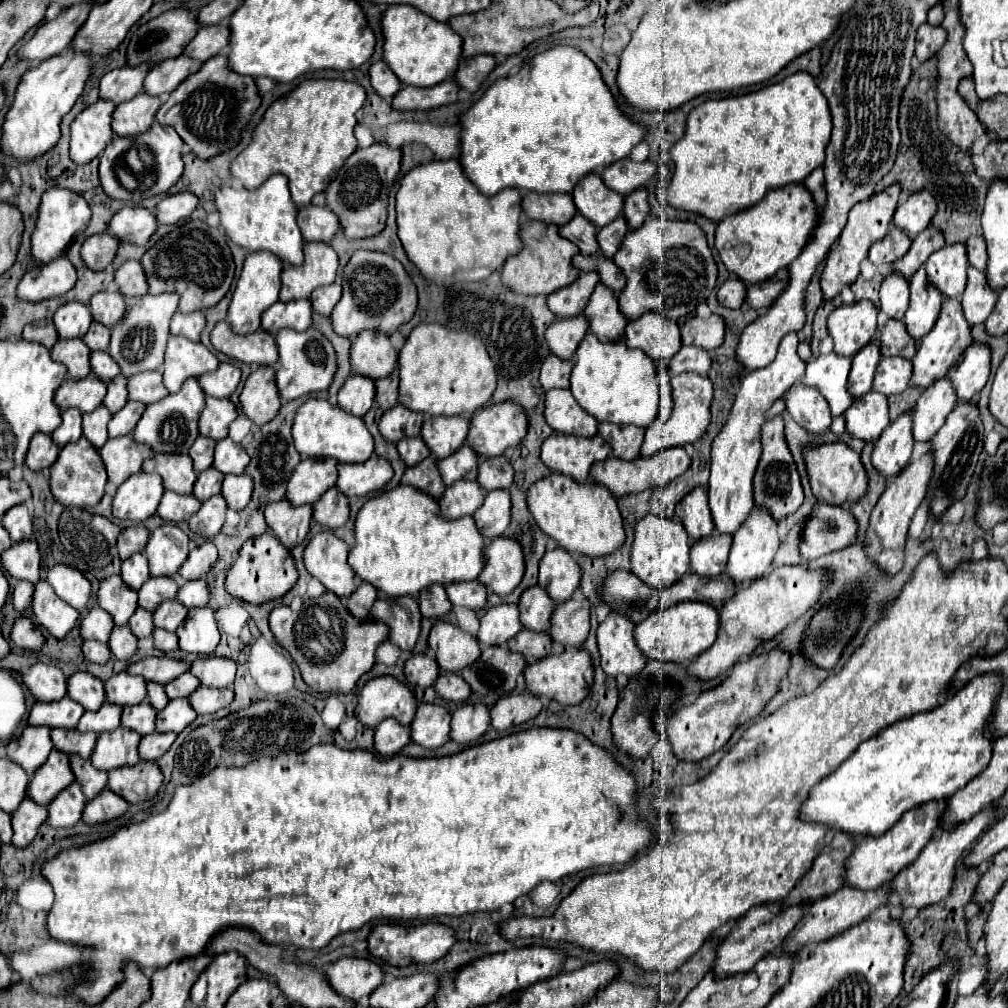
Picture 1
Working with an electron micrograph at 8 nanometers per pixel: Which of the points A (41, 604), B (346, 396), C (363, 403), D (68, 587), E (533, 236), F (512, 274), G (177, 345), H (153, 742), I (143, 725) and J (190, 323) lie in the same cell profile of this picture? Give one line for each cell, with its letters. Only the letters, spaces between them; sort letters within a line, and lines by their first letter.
A
B C
D
E F
G
H
I
J

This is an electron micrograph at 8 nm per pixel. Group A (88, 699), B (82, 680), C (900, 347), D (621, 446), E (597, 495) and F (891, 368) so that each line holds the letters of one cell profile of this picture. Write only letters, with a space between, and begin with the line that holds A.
A B
C
D
E
F

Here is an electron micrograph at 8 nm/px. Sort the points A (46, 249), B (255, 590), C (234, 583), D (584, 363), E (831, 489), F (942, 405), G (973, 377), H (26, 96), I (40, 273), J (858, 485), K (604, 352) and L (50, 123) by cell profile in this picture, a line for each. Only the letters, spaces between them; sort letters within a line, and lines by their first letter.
A
B C
D K
E J
F
G
H L
I

